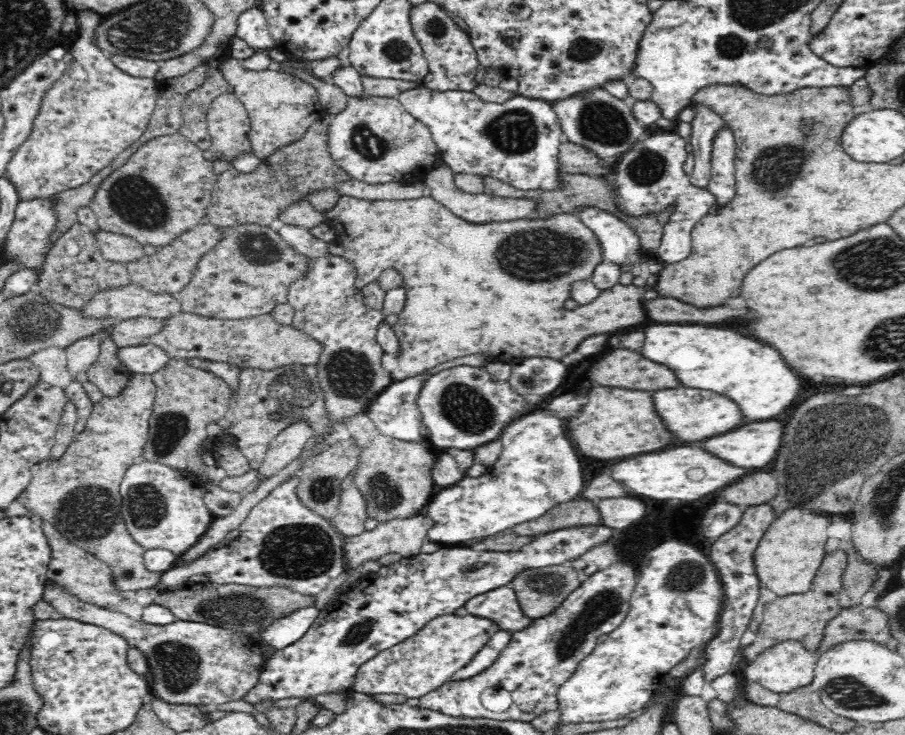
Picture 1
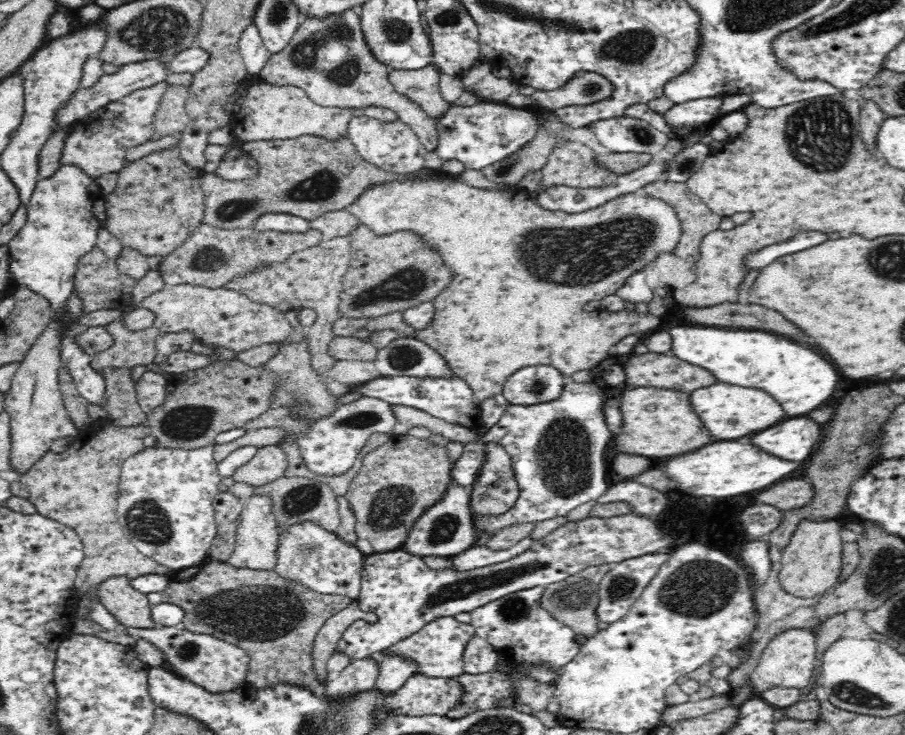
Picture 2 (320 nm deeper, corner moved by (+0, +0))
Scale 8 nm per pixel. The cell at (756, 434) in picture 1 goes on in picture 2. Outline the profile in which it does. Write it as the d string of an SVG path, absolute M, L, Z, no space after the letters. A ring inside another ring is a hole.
M790 418L754 436L754 444L762 450L794 462L810 458L820 440L822 428L810 418Z

